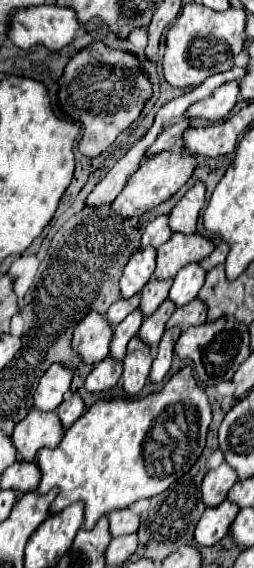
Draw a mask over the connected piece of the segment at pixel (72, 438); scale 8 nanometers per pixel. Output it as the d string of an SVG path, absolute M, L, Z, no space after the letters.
M183 368L169 378L161 392L145 396L145 398L115 398L115 400L99 400L85 414L65 430L63 440L57 448L45 448L37 452L37 466L41 470L41 484L37 488L39 494L47 494L51 488L59 488L57 498L51 504L51 516L61 512L73 502L85 504L85 522L83 528L89 530L93 524L113 512L135 504L141 498L153 498L165 492L177 476L167 476L165 480L153 478L146 472L145 460L141 456L141 444L149 434L153 420L169 408L169 404L177 404L177 400L185 400L185 404L193 404L197 412L201 412L201 420L211 416L211 406L207 394L197 386L191 368Z

